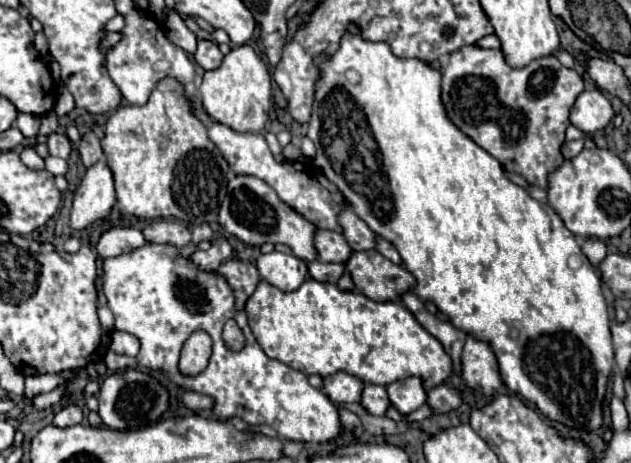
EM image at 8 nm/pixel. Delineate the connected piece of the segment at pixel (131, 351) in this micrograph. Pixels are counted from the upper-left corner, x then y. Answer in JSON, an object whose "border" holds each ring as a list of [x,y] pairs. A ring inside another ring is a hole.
{"border":[[[112,332],[112,344],[110,350],[114,350],[116,354],[128,354],[128,356],[136,356],[138,354],[138,340],[136,336],[128,334],[128,332]]]}

